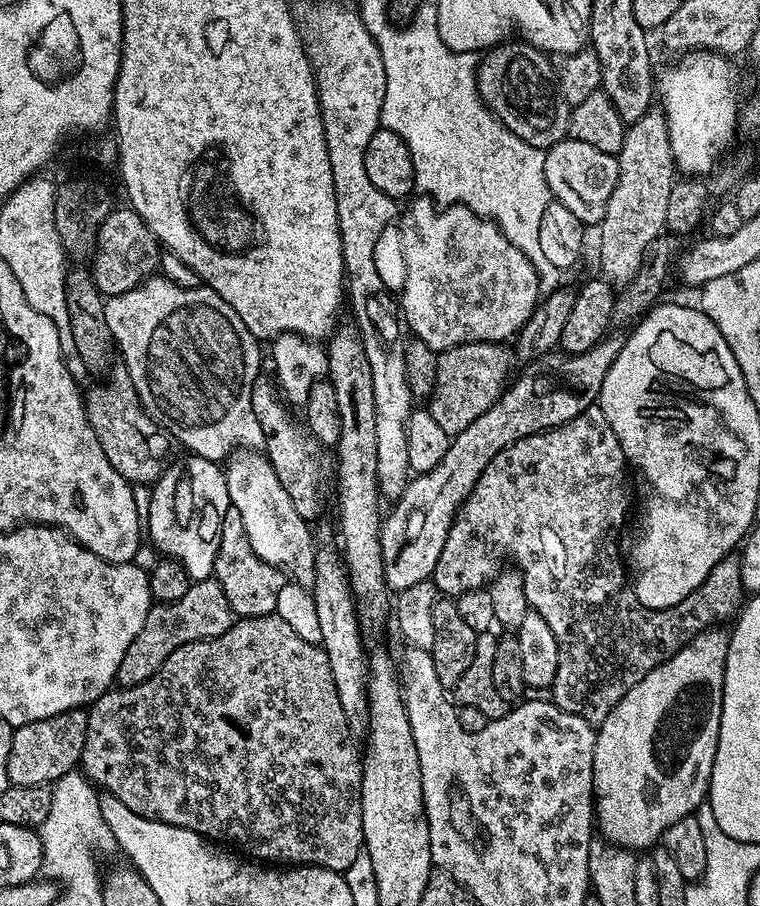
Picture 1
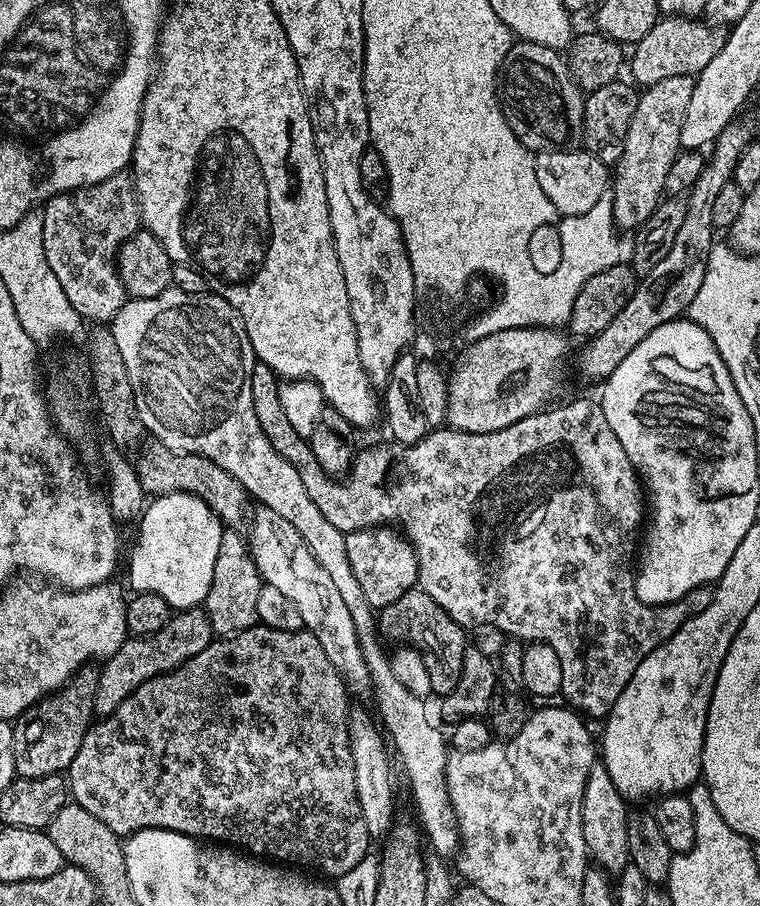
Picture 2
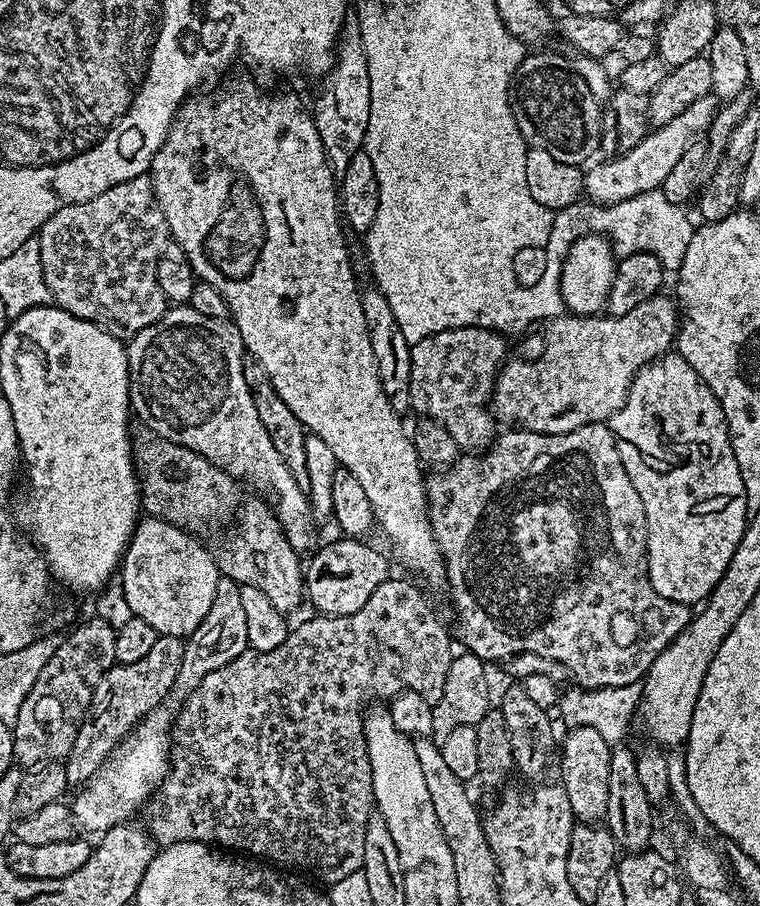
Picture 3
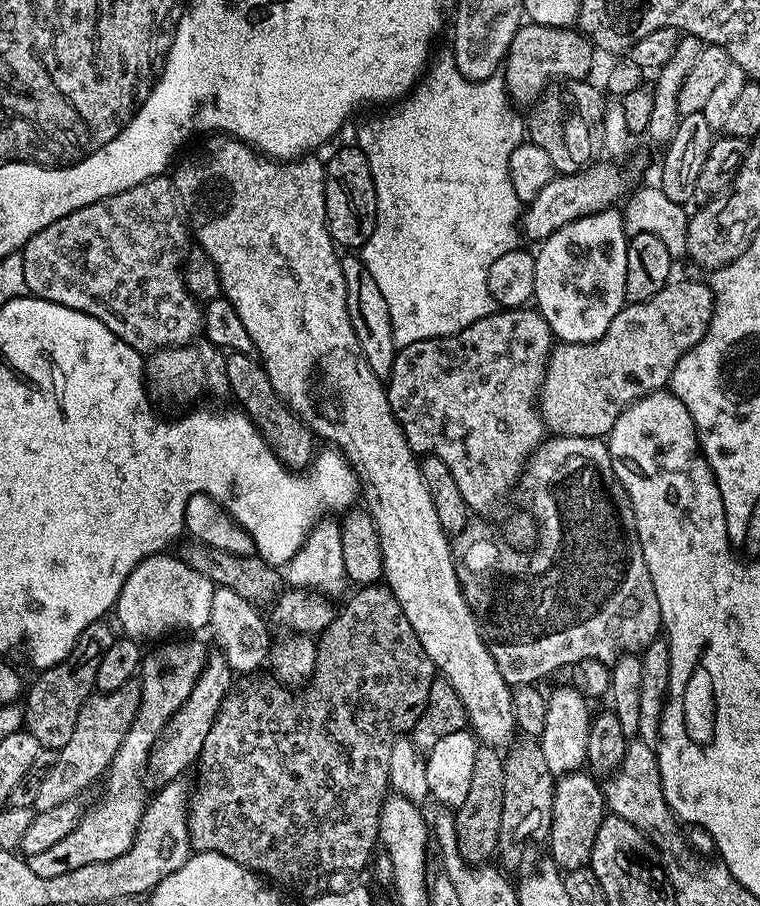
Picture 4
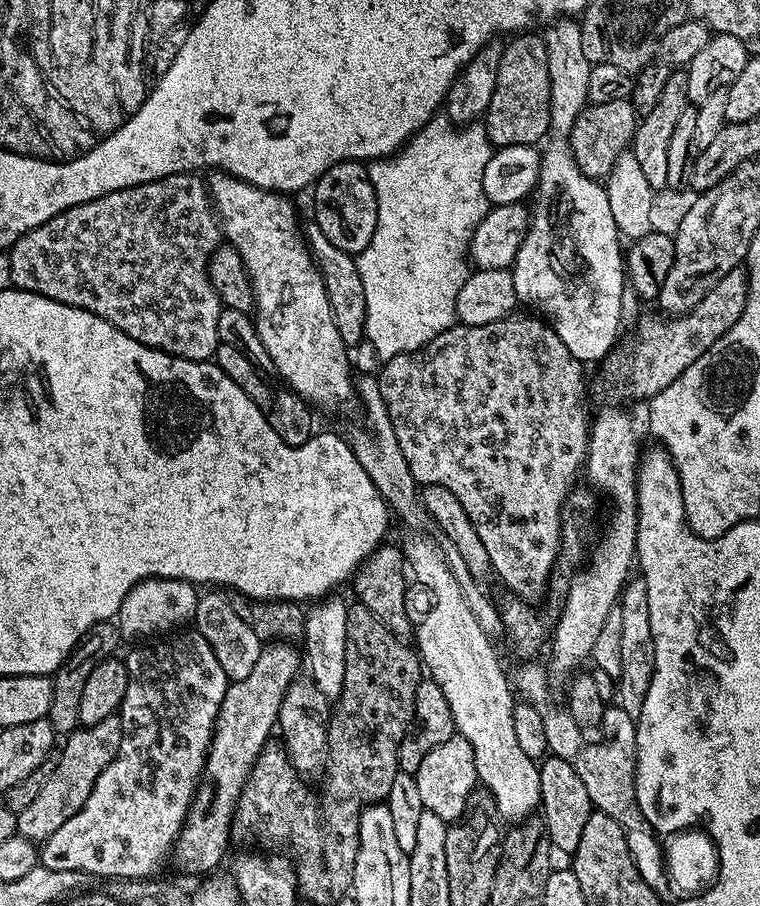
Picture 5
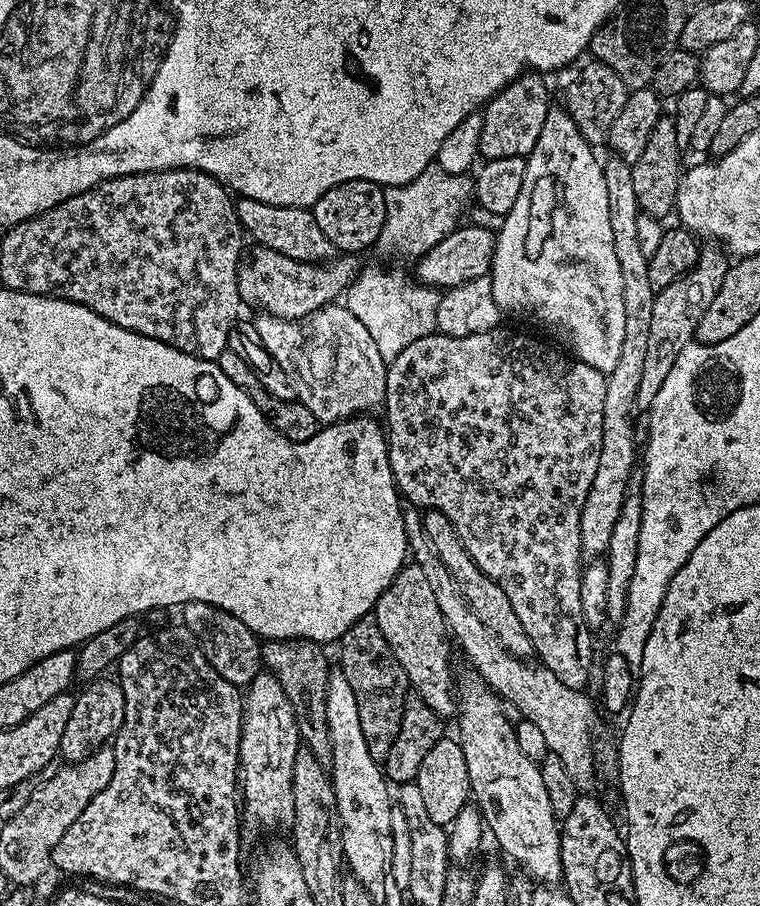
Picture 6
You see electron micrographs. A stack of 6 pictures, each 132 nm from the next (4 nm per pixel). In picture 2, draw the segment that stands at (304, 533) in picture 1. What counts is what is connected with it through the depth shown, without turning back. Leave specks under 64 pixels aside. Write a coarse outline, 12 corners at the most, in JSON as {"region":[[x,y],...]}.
{"region":[[251,513],[261,581],[298,606],[351,691],[372,675],[322,562],[282,514]]}

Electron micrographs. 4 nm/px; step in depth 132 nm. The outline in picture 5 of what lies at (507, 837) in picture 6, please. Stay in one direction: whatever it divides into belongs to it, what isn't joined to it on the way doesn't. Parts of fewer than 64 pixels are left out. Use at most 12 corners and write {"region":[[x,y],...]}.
{"region":[[402,544],[432,595],[415,651],[504,822],[540,808],[514,692],[440,544]]}

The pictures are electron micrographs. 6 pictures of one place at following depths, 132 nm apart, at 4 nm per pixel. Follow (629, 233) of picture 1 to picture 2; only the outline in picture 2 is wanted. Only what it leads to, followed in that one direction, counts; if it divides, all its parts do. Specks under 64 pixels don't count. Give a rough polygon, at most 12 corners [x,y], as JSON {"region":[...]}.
{"region":[[695,85],[640,92],[610,180],[613,218],[639,228],[665,195]]}

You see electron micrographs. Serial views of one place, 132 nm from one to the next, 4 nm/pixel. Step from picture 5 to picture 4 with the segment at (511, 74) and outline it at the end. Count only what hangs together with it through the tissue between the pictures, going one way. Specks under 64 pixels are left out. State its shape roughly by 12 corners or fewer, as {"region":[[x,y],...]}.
{"region":[[524,22],[502,65],[509,100],[532,106],[584,80],[591,40]]}

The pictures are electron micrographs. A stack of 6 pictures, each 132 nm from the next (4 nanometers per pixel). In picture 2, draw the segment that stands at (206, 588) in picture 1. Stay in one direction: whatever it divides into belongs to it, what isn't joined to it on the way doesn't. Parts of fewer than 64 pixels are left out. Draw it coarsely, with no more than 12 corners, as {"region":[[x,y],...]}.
{"region":[[180,610],[103,661],[94,698],[109,716],[142,682],[206,650],[207,611]]}

